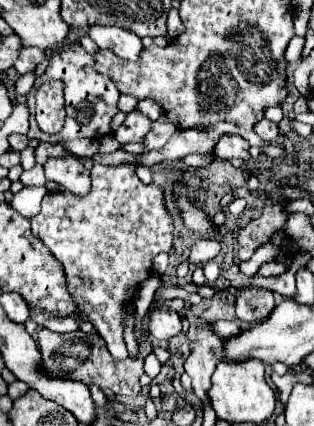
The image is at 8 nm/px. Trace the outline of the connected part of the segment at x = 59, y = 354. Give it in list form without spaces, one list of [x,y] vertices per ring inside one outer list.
[[[150,311],[142,319],[142,337],[144,341],[138,343],[138,357],[136,359],[124,359],[124,361],[114,361],[112,355],[106,349],[106,343],[102,343],[102,337],[98,333],[82,333],[82,331],[72,331],[72,333],[52,333],[48,329],[40,329],[40,347],[42,347],[42,361],[48,371],[48,375],[54,377],[64,377],[64,379],[74,379],[86,385],[98,385],[104,395],[138,395],[140,393],[140,375],[144,373],[142,361],[150,353],[150,337],[148,337],[148,321],[150,321]]]

